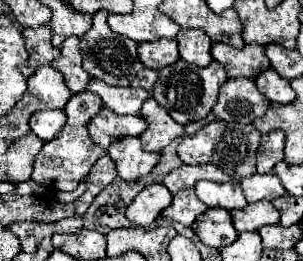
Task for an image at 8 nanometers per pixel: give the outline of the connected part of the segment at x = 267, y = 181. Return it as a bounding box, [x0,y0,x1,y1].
[240,173,286,203]

